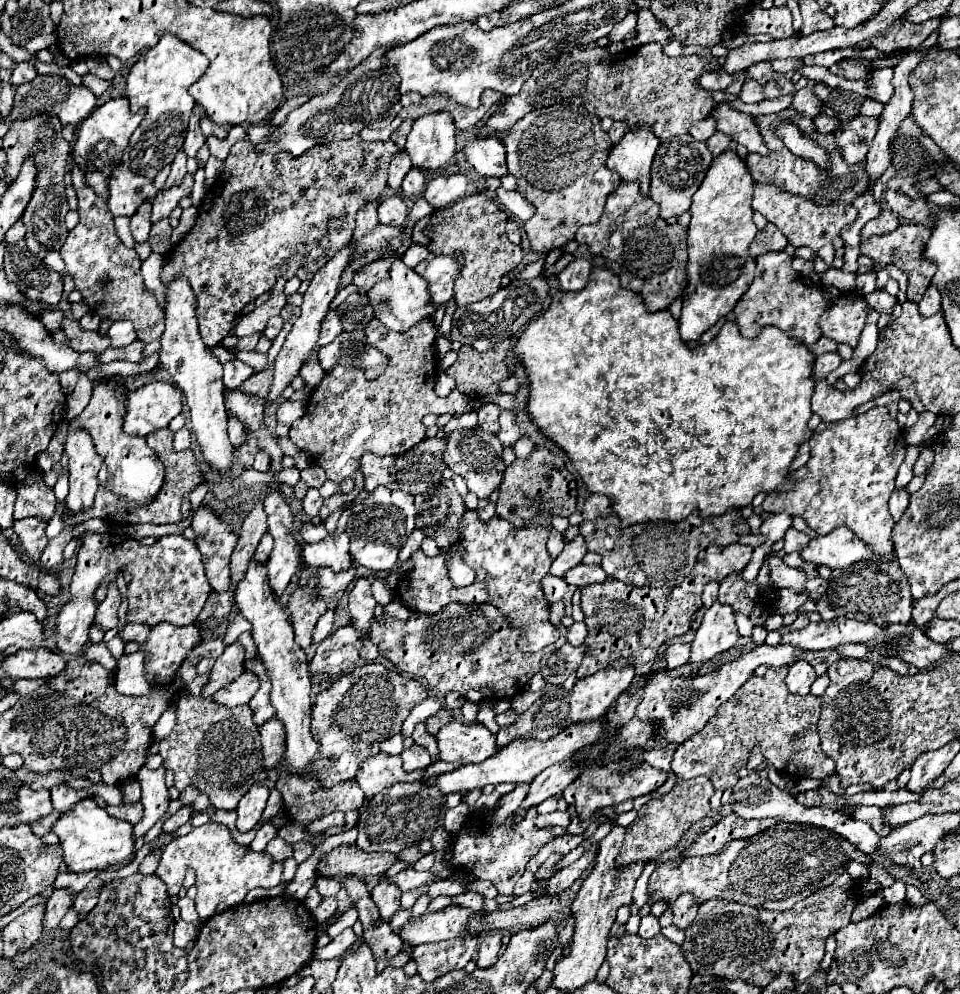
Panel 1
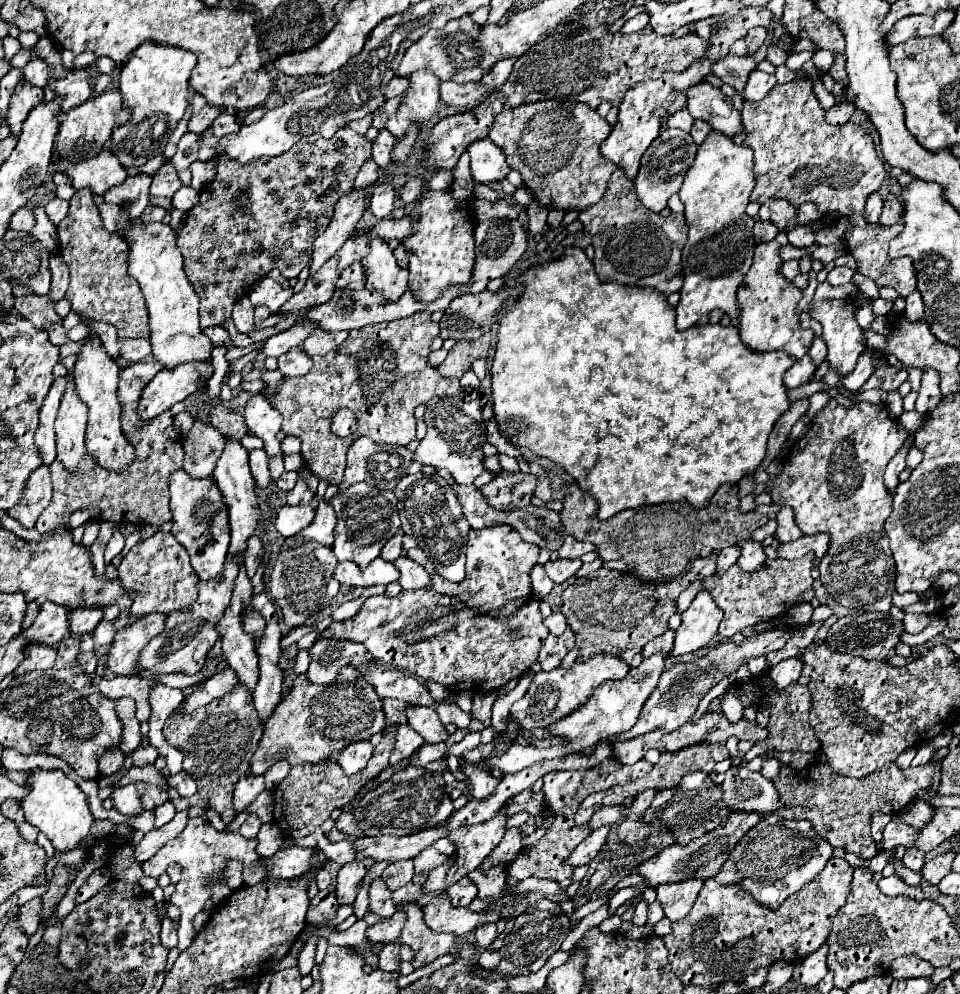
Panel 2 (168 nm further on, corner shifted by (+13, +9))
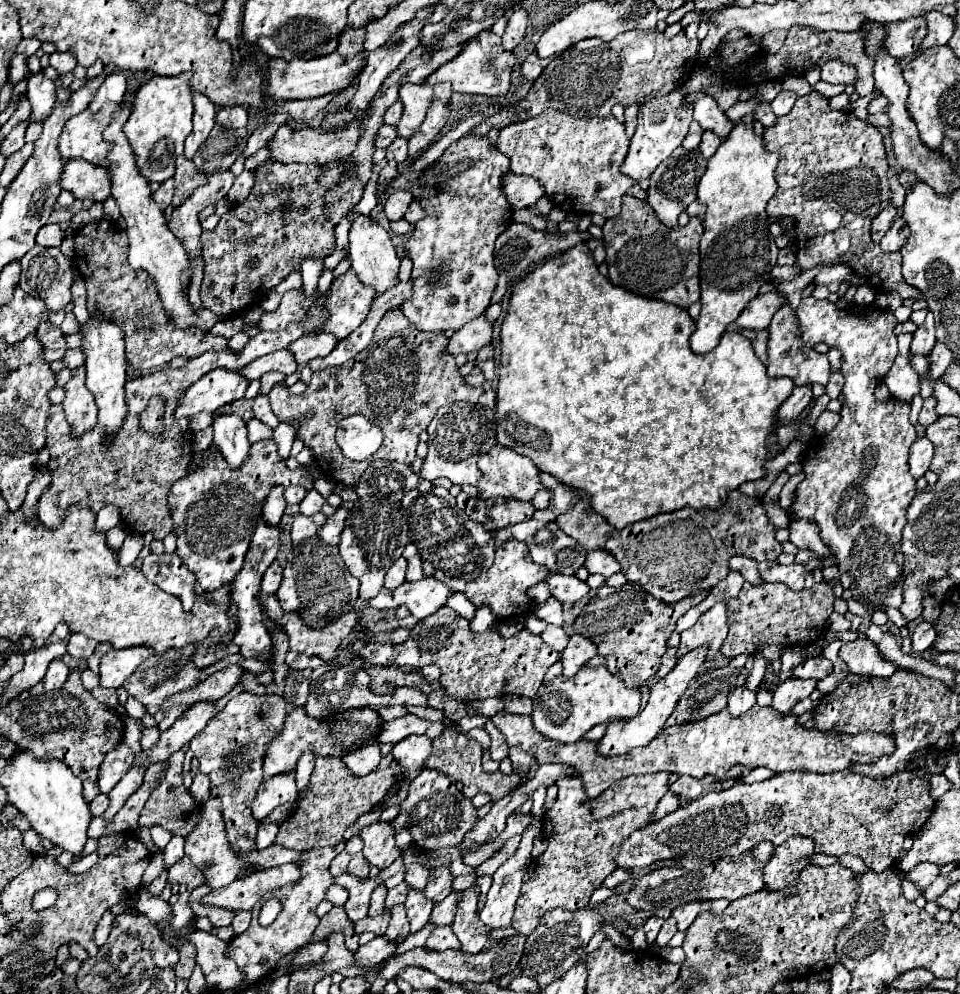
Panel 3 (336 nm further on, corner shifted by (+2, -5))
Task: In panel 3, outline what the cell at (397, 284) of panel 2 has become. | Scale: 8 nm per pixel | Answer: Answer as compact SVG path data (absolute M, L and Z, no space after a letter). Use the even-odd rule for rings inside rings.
M349 211L347 217L351 219L349 229L349 257L351 257L351 269L357 273L357 277L365 283L375 287L377 293L397 285L397 271L399 271L399 257L391 243L391 235L387 229L383 229L379 223L375 223L367 215L359 215Z

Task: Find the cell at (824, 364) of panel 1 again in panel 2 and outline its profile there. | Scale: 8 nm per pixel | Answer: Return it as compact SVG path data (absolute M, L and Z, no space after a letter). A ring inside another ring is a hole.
M806 353L800 361L796 361L784 375L784 385L788 389L796 389L804 383L808 383L812 377L814 377L814 371L816 371L816 365L814 361L810 359L810 355Z

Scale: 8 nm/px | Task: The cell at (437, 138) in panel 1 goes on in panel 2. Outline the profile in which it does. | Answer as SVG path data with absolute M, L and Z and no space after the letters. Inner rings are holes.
M420 71L408 79L410 79L410 87L404 103L400 105L398 113L386 121L386 129L396 139L402 139L412 125L414 127L426 125L430 117L436 113L440 103L440 95L438 95L440 79L436 79L434 73Z

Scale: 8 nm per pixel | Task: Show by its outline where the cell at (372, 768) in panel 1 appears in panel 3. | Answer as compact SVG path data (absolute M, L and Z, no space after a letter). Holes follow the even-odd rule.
M369 743L367 747L359 747L359 749L343 755L341 759L349 767L351 773L363 777L363 775L375 771L375 767L381 761L381 751L379 751L377 743Z

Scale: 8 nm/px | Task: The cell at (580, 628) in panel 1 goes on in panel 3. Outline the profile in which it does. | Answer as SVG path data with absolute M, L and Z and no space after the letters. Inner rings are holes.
M547 625L547 629L541 633L541 639L559 653L567 647L567 641L569 641L563 627L557 627L557 625Z

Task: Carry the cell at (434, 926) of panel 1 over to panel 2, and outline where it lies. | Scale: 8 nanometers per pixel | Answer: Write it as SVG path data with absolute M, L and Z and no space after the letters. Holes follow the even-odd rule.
M398 907L396 913L388 919L380 919L376 925L368 927L366 935L372 943L388 943L388 941L398 941L402 935L402 929L406 925L406 909Z

